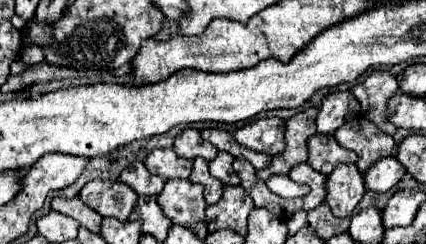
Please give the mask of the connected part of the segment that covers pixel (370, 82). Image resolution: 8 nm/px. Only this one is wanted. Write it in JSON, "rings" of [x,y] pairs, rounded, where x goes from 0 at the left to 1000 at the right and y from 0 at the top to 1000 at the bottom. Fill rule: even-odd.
{"rings":[[[876,291],[852,340],[829,365],[833,406],[847,422],[847,463],[871,488],[899,545],[927,553],[932,520],[908,488],[908,422],[937,373],[937,340],[904,291]]]}

